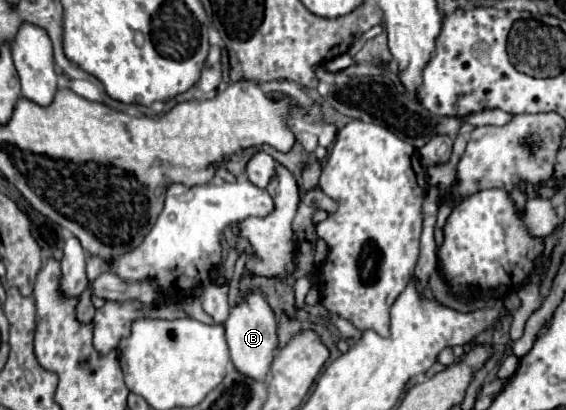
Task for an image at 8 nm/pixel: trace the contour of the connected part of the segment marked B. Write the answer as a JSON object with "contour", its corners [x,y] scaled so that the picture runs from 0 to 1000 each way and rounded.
{"contour":[[[436,720],[422,749],[412,749],[405,759],[405,778],[398,783],[398,822],[415,900],[447,929],[468,929],[486,871],[482,861],[489,851],[489,783],[479,749],[461,720]]]}

